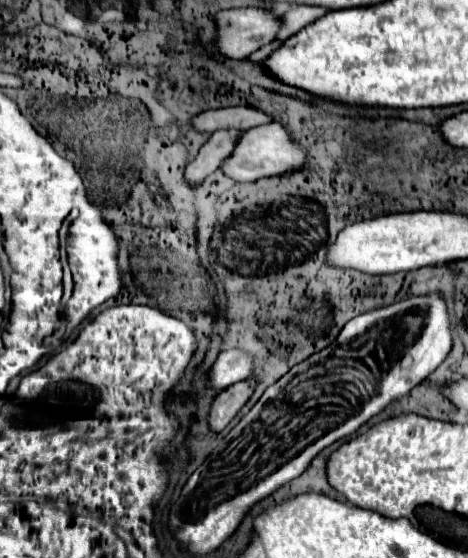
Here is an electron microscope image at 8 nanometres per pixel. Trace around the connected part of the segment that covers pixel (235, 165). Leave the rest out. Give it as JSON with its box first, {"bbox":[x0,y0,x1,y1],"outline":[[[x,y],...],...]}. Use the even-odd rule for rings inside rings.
{"bbox":[220,122,304,182],"outline":[[[268,122],[268,124],[242,132],[236,140],[234,152],[224,160],[220,170],[236,182],[254,182],[264,176],[286,174],[288,170],[294,172],[302,164],[304,164],[304,150],[300,150],[300,146],[296,146],[296,142],[292,142],[292,138],[288,138],[288,132],[284,130],[284,126],[280,126],[276,122]]]}

